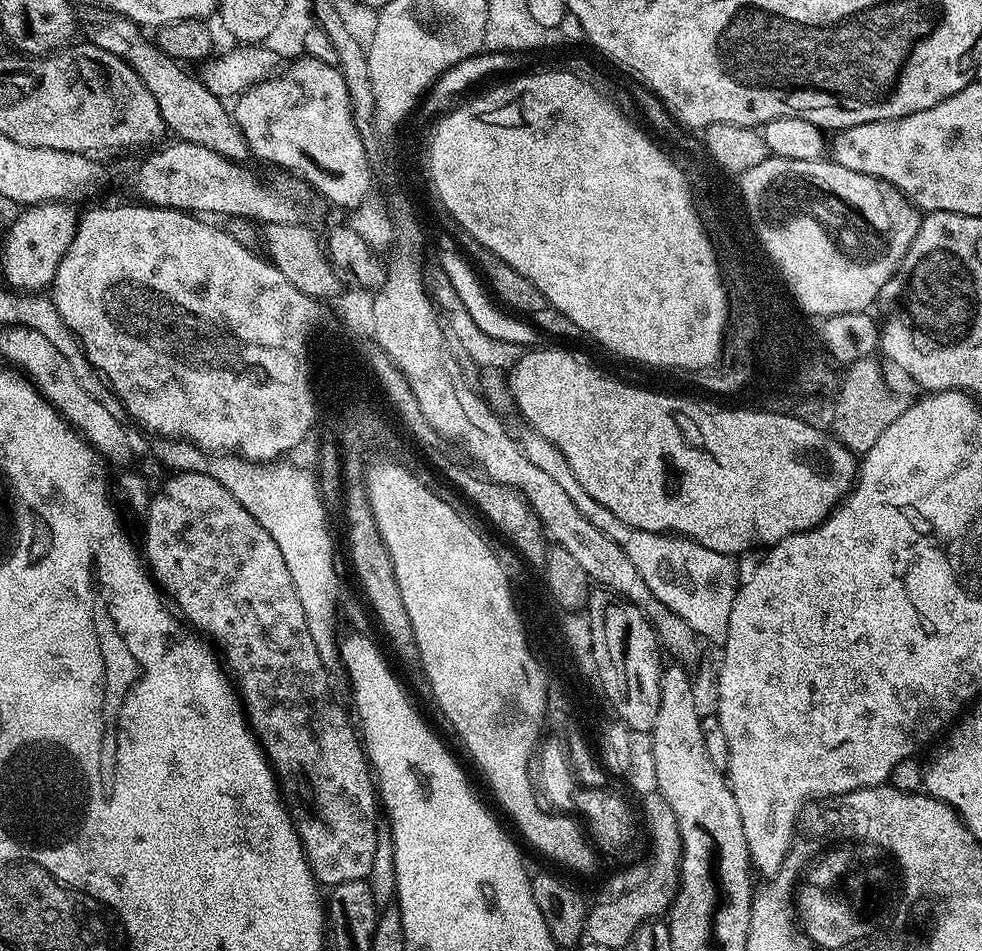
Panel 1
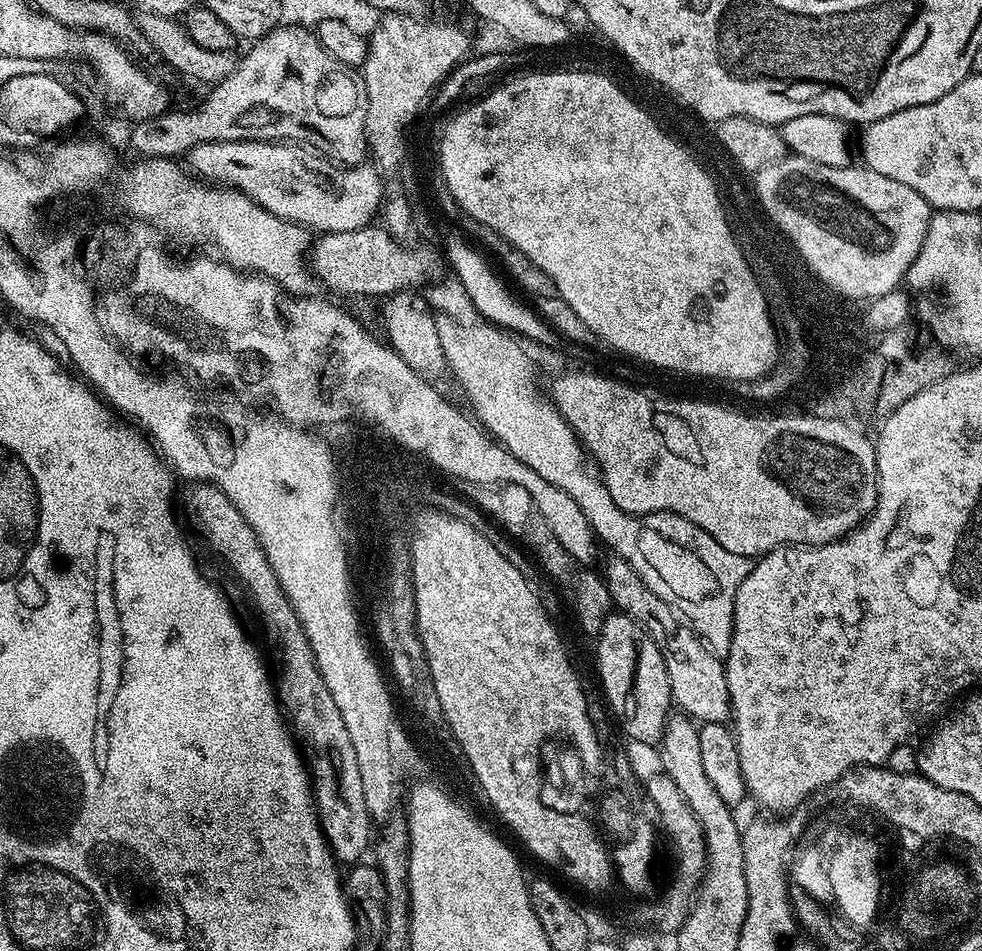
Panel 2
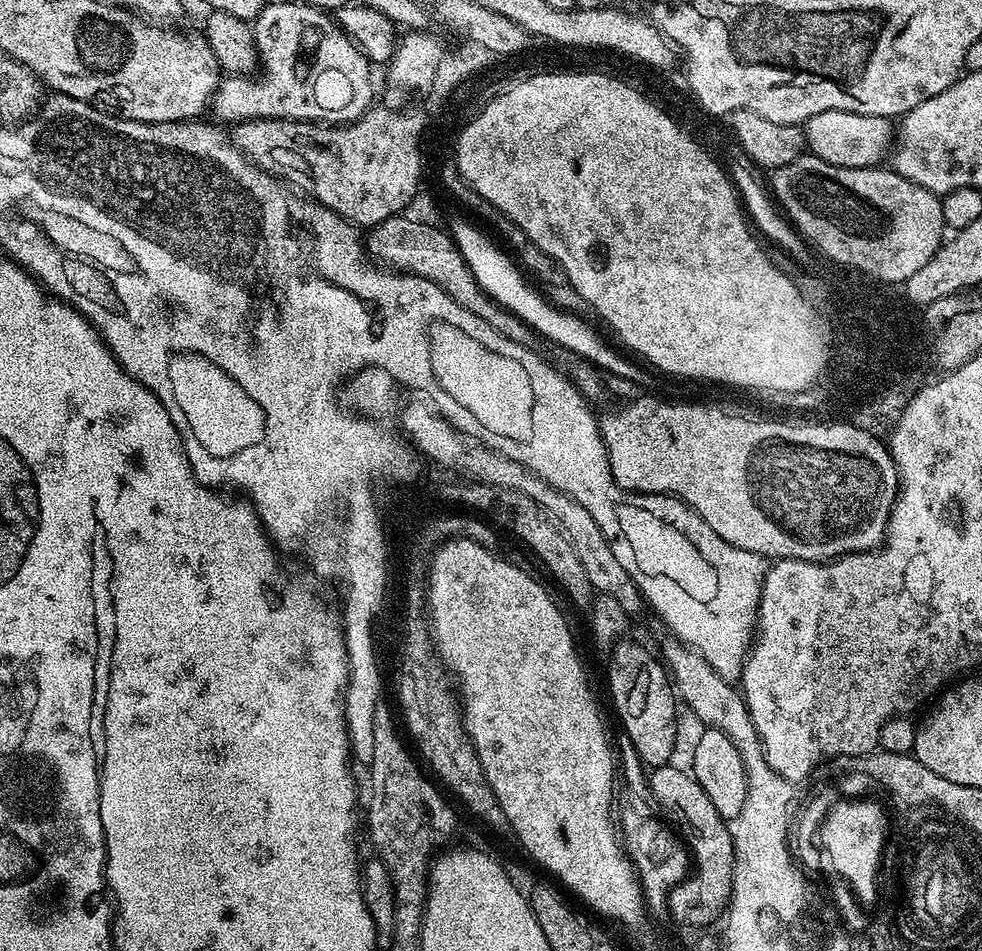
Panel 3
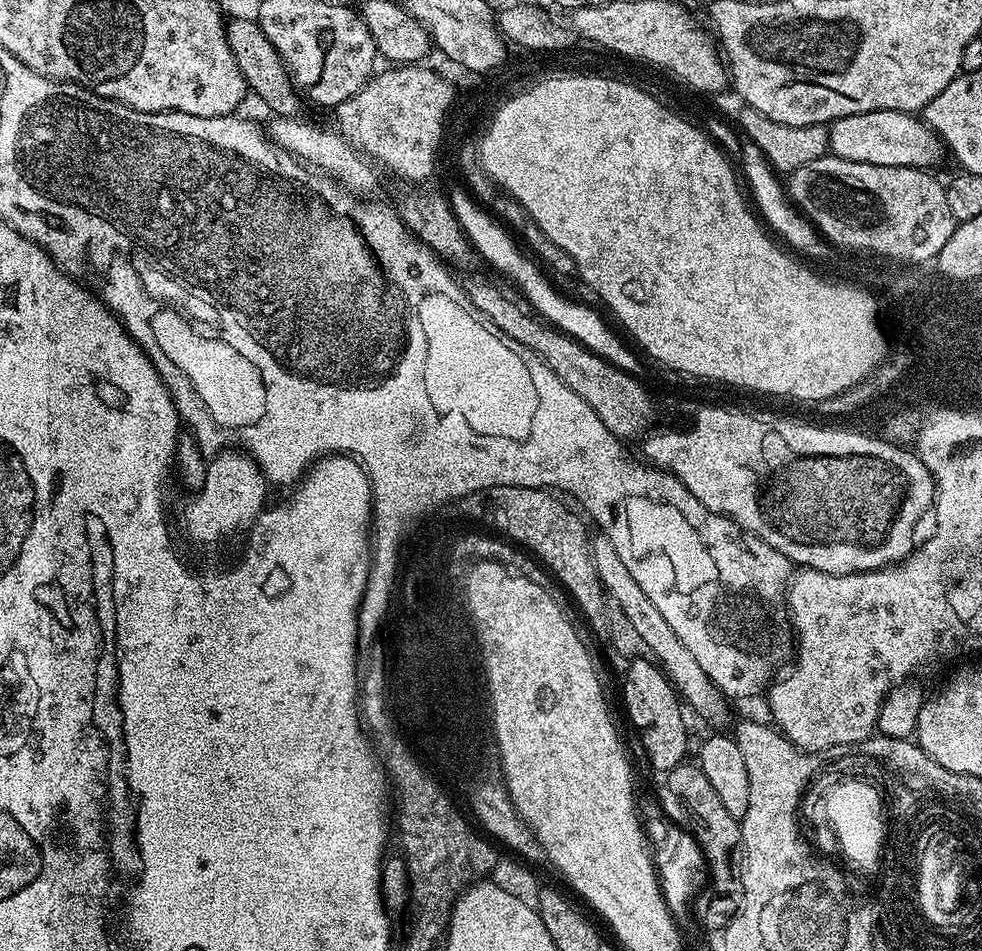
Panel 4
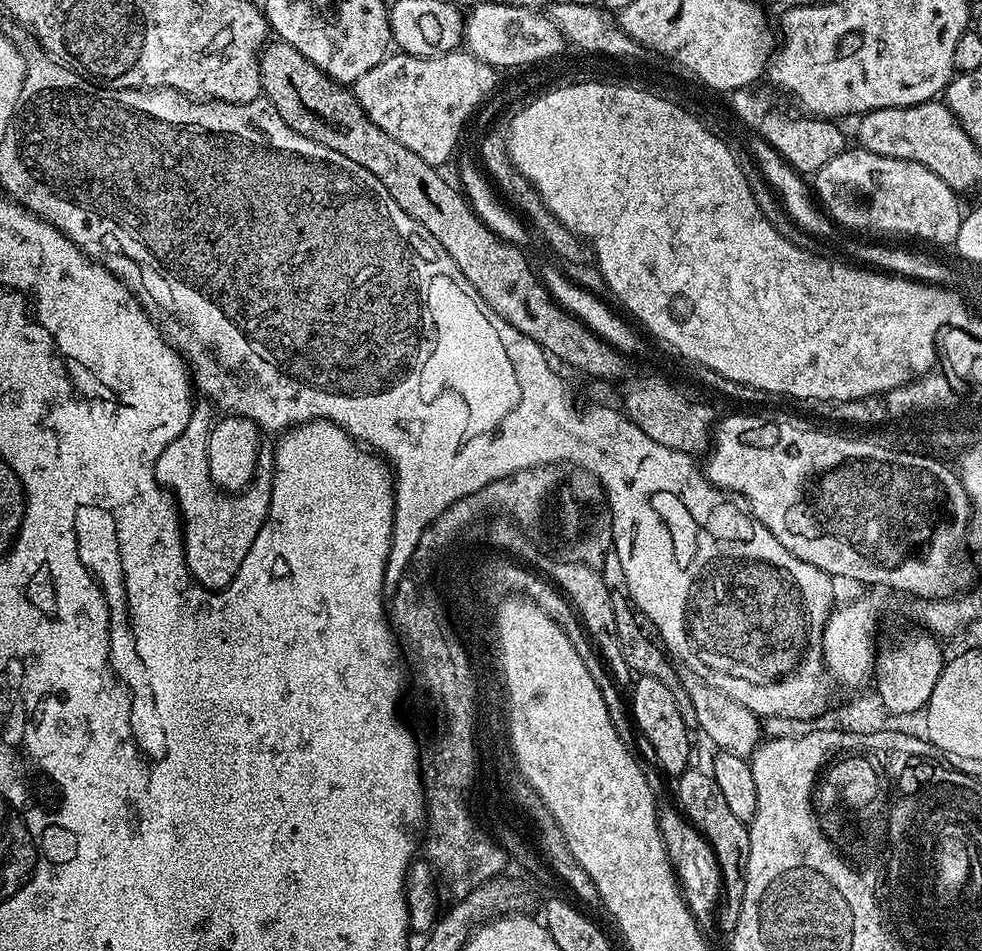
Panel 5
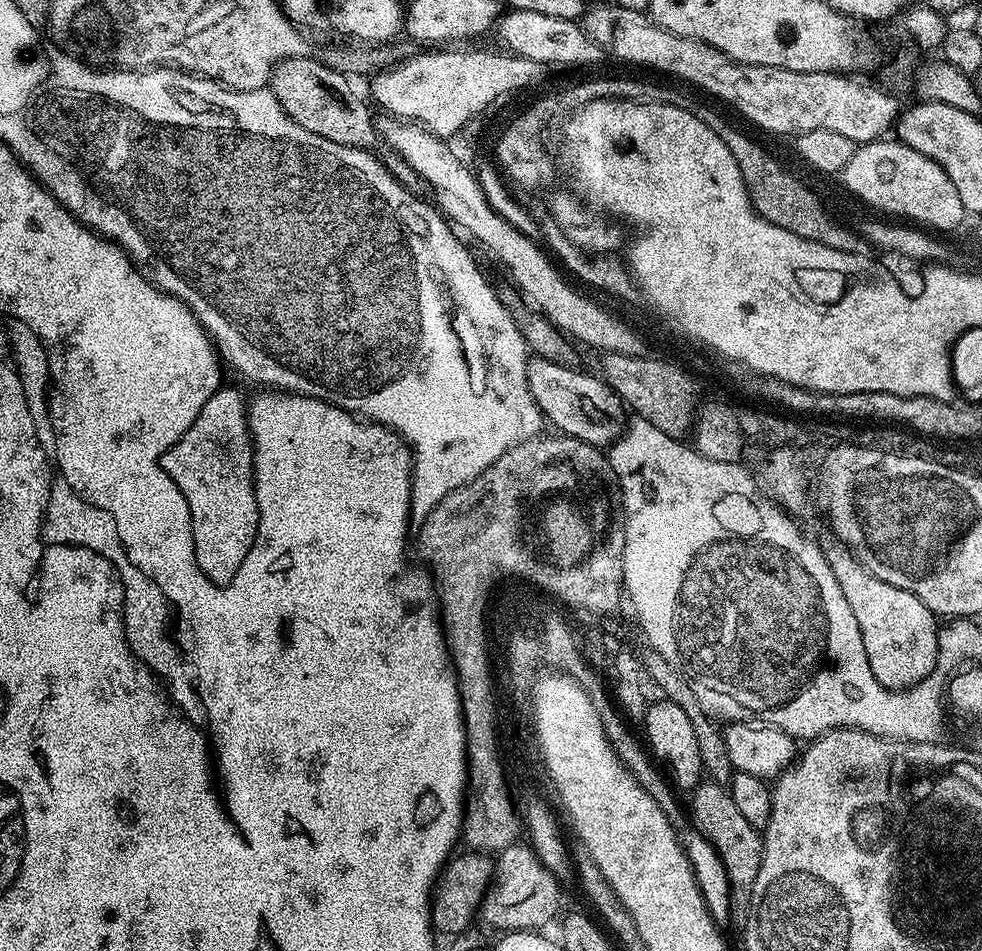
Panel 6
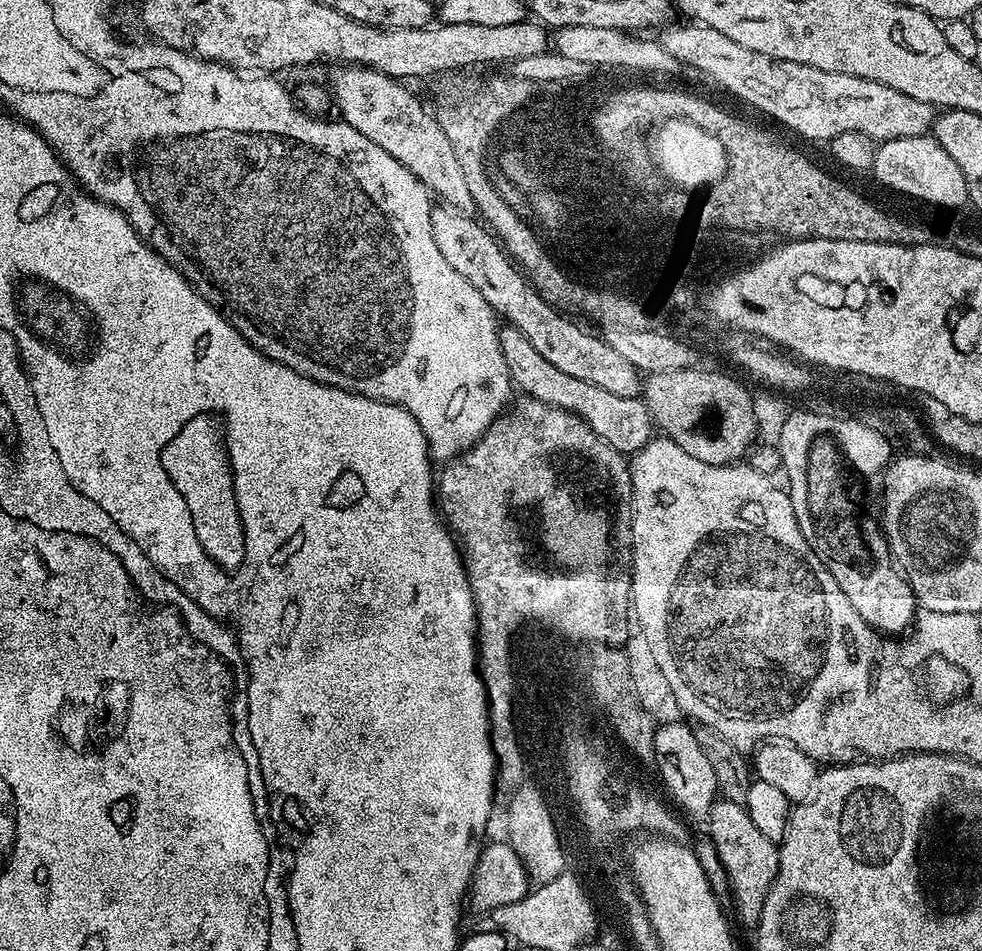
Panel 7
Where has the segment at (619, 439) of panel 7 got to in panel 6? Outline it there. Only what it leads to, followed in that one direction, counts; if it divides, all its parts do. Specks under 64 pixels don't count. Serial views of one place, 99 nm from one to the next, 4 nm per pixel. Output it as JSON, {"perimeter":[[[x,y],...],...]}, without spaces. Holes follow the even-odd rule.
{"perimeter":[[[532,358],[528,361],[528,389],[536,400],[536,405],[544,413],[545,419],[553,424],[553,429],[563,435],[573,436],[587,444],[611,446],[621,436],[626,427],[626,405],[620,396],[599,375],[591,376],[588,372],[575,372],[574,367],[567,364],[557,364],[554,361]]]}

